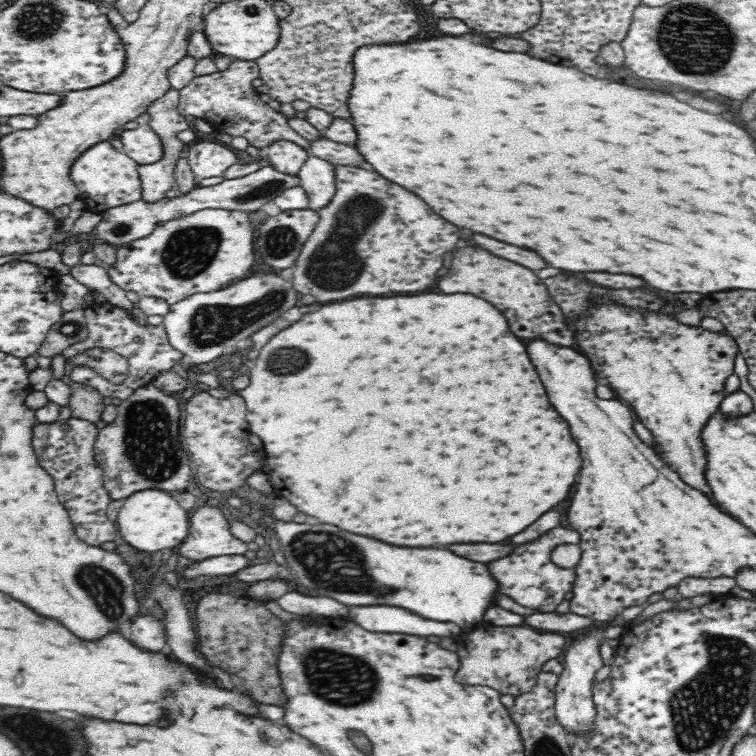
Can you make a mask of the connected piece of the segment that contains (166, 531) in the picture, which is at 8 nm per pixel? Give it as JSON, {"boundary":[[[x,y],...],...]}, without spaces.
{"boundary":[[[149,488],[139,491],[126,498],[115,520],[122,538],[130,546],[144,552],[159,552],[164,548],[178,546],[188,536],[190,512],[182,508],[173,494],[162,489]]]}

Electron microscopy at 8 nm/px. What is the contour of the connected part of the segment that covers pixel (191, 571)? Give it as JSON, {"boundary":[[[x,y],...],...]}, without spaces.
{"boundary":[[[224,555],[196,561],[193,565],[186,567],[181,572],[181,576],[183,576],[183,578],[196,578],[197,576],[214,578],[233,575],[235,572],[249,566],[250,559],[245,555]]]}

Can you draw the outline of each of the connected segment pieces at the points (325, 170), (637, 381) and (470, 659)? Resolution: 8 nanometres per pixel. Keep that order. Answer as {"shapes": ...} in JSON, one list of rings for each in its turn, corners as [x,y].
{"shapes":[[[[309,156],[297,176],[308,195],[308,208],[317,211],[332,200],[336,192],[336,173],[332,163]]],[[[602,298],[596,306],[592,306],[592,308],[590,308],[584,316],[580,316],[578,320],[570,320],[566,318],[565,323],[568,324],[568,328],[573,332],[574,336],[576,336],[576,346],[574,347],[580,348],[580,352],[584,352],[584,354],[592,360],[592,368],[594,368],[596,376],[598,376],[598,378],[606,378],[606,382],[608,382],[608,384],[612,386],[612,390],[616,392],[616,398],[628,402],[628,404],[634,408],[634,412],[636,412],[637,417],[640,418],[640,422],[650,430],[655,438],[655,446],[652,446],[652,448],[654,448],[654,451],[660,455],[660,459],[668,463],[668,465],[670,465],[670,467],[682,477],[682,480],[690,485],[690,487],[696,488],[699,492],[710,496],[712,490],[710,490],[707,480],[705,479],[707,460],[704,443],[701,439],[701,432],[702,428],[705,427],[706,421],[719,410],[720,404],[726,396],[726,392],[724,391],[726,379],[728,376],[732,376],[732,374],[735,373],[734,363],[739,354],[739,348],[736,341],[730,336],[730,333],[726,330],[722,333],[712,332],[698,325],[688,326],[688,324],[682,324],[680,321],[676,320],[675,316],[672,318],[672,316],[666,314],[666,312],[646,312],[646,310],[642,310],[642,308],[640,308],[640,310],[638,310],[638,308],[628,308],[628,306],[614,304],[614,302],[606,300],[606,298]]],[[[525,625],[489,626],[492,630],[465,632],[457,638],[460,666],[456,670],[456,681],[470,686],[488,686],[501,694],[520,696],[530,692],[536,684],[542,665],[565,651],[566,638],[551,631],[537,630]]]]}

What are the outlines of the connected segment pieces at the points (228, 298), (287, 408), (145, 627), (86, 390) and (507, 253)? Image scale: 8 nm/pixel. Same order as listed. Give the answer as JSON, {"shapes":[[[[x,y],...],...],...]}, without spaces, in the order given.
{"shapes":[[[[266,270],[258,276],[246,276],[222,290],[197,293],[169,305],[163,325],[170,345],[183,352],[185,367],[209,363],[223,356],[226,348],[234,348],[240,340],[268,326],[274,318],[298,304],[293,282],[282,278],[278,271]]],[[[416,294],[416,296],[392,296],[392,298],[378,298],[378,296],[368,298],[366,296],[366,298],[354,298],[354,300],[326,304],[326,306],[322,306],[316,312],[304,314],[290,328],[284,328],[282,332],[278,332],[272,338],[272,342],[266,344],[260,350],[259,356],[251,364],[249,378],[250,384],[246,388],[237,391],[236,394],[242,395],[242,398],[248,404],[247,424],[250,424],[250,430],[254,434],[258,434],[262,438],[262,442],[264,442],[264,450],[266,450],[266,458],[268,458],[266,466],[272,468],[274,472],[278,472],[278,476],[282,474],[282,476],[294,478],[294,472],[296,472],[296,480],[270,480],[274,488],[273,495],[288,499],[290,504],[293,504],[298,509],[298,512],[310,514],[310,516],[318,518],[322,524],[334,524],[334,526],[338,526],[342,530],[348,530],[348,532],[354,532],[354,534],[362,534],[362,536],[372,536],[372,538],[384,540],[388,544],[410,546],[410,548],[428,548],[428,546],[436,546],[436,544],[446,546],[446,544],[452,544],[452,542],[502,542],[502,540],[522,532],[524,528],[528,528],[534,520],[538,520],[544,512],[554,508],[558,502],[566,500],[570,496],[570,490],[572,490],[572,486],[576,482],[576,476],[580,472],[582,458],[580,458],[580,450],[578,450],[576,442],[572,440],[570,426],[566,424],[566,420],[562,420],[562,416],[546,400],[546,392],[542,388],[542,382],[540,382],[534,366],[528,360],[528,354],[526,354],[526,348],[524,348],[522,340],[518,340],[510,332],[506,318],[492,304],[488,304],[486,300],[482,300],[478,296],[472,296],[472,294]]],[[[149,614],[137,617],[131,622],[128,640],[132,640],[138,648],[144,648],[150,652],[164,650],[166,646],[164,621]]],[[[72,379],[68,380],[68,384],[71,384],[69,386],[71,388],[69,400],[71,416],[93,423],[101,420],[105,407],[102,394],[90,385],[72,384]]],[[[474,234],[472,236],[474,242],[486,250],[490,250],[492,254],[500,256],[500,258],[506,258],[506,260],[512,260],[512,262],[518,262],[530,270],[542,270],[546,268],[546,262],[532,250],[524,250],[524,248],[518,248],[518,246],[512,246],[512,244],[502,244],[494,238],[488,238],[488,236],[482,236],[482,234]]]]}

